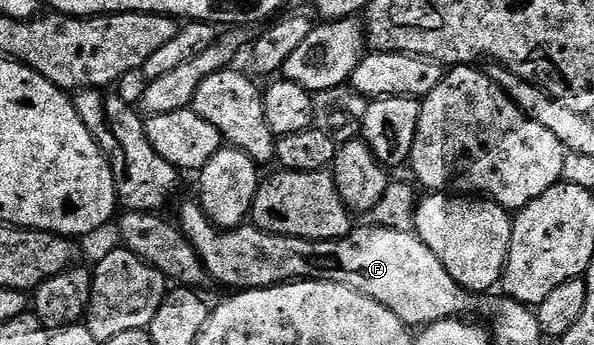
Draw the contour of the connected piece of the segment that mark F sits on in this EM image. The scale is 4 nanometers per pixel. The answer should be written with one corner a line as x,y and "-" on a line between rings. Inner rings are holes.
202,207
187,208
183,212
184,224
181,224
187,241
190,242
199,259
203,262
206,275
223,284
228,284
231,290
246,290
249,288
272,288
274,284
285,284
292,280
328,280
349,286
393,310
397,318
401,318
408,326
426,326
436,324
438,320
463,318
467,312
475,312
482,306
484,297
472,294
460,286
457,281
441,266
437,254
421,242
414,231
402,232
392,228
356,227
351,235
339,240
299,240
295,236
275,236
272,232
262,232
254,226
240,226
234,230
220,230
207,219
207,213

